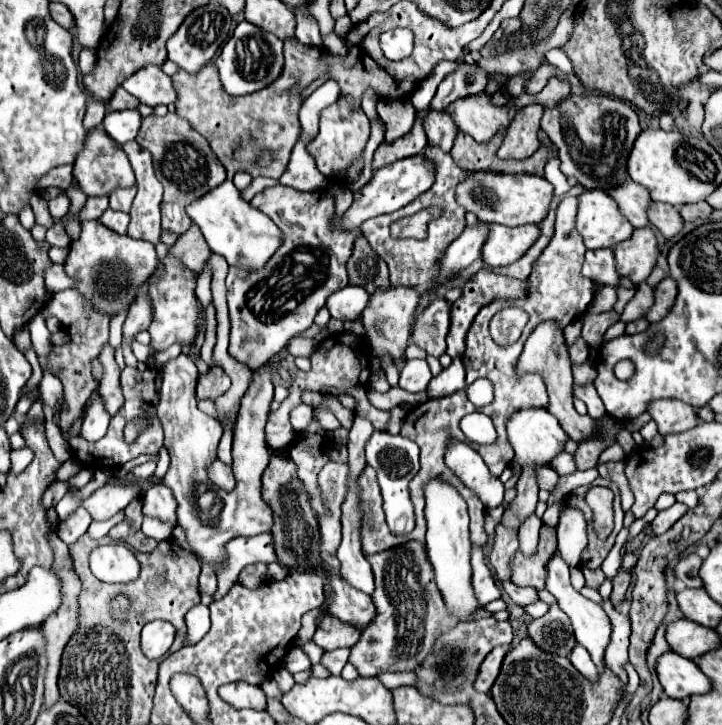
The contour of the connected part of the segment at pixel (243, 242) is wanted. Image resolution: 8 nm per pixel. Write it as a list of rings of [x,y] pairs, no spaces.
[[[230,179],[192,201],[186,207],[186,213],[192,223],[200,227],[210,249],[218,255],[224,255],[228,265],[236,265],[242,269],[260,269],[272,257],[276,247],[280,247],[280,229],[272,223],[268,215],[244,201],[242,193],[234,187]]]

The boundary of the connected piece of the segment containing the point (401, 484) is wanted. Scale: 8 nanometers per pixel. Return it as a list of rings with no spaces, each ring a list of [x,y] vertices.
[[[374,431],[374,449],[372,457],[366,461],[376,469],[378,483],[384,499],[384,513],[392,533],[410,533],[414,527],[414,505],[410,501],[408,483],[418,471],[418,445],[400,435],[388,435],[384,431]]]

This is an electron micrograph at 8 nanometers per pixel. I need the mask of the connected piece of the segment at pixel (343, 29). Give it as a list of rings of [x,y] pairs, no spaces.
[[[345,15],[335,21],[334,32],[338,35],[338,37],[344,39],[344,37],[346,37],[346,33],[350,31],[352,26],[353,23],[350,17],[348,15]]]

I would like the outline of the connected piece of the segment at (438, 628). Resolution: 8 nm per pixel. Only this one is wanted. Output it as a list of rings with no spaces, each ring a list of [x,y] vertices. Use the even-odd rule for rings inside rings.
[[[408,541],[386,553],[366,557],[374,571],[376,619],[362,631],[358,643],[350,649],[350,663],[362,677],[376,677],[384,671],[414,671],[428,655],[432,643],[458,619],[448,611],[434,581],[434,569],[428,561],[426,547],[420,541]]]

